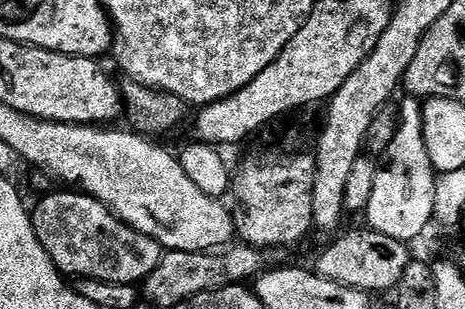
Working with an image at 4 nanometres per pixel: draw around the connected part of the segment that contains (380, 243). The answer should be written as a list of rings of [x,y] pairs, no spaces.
[[[371,229],[363,230],[348,231],[341,239],[334,240],[321,253],[320,260],[314,265],[315,270],[330,281],[338,281],[347,287],[357,287],[359,291],[391,292],[399,284],[406,265],[410,262],[409,244],[402,243],[394,237],[386,237],[386,233],[378,233]]]

